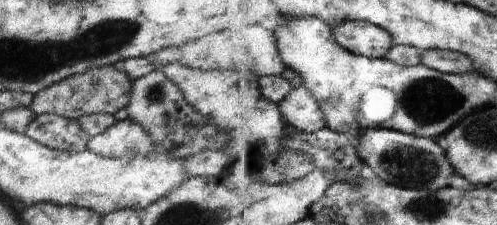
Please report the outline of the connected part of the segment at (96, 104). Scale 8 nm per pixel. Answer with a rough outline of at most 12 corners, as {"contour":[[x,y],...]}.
{"contour":[[114,65],[37,92],[29,108],[71,120],[114,115],[132,82]]}

